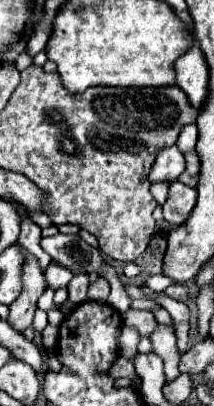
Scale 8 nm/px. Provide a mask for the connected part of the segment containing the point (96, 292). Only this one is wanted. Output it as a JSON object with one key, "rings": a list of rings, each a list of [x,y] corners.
{"rings":[[[97,279],[89,285],[87,292],[87,299],[91,301],[97,301],[99,303],[106,303],[108,295],[110,293],[110,285],[105,281],[105,279]]]}

